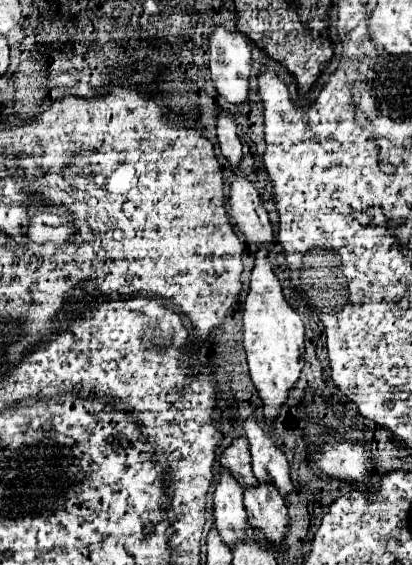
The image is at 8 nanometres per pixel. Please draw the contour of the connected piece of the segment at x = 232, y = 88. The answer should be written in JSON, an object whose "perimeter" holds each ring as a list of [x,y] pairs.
{"perimeter":[[[216,25],[208,37],[210,73],[216,91],[230,103],[242,103],[248,99],[250,77],[250,49],[242,33],[232,33],[224,25]]]}

